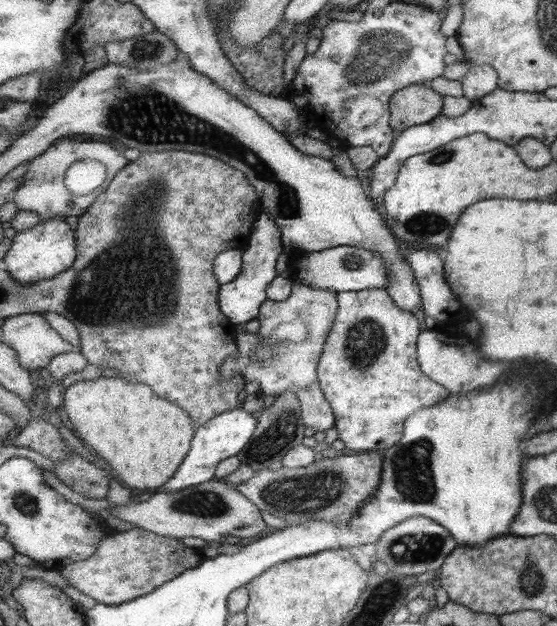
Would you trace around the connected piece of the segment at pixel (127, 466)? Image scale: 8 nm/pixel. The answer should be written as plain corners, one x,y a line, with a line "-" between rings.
119,377
86,380
68,389
64,402
75,433
93,452
103,457
107,464
114,468
113,471
120,478
122,485
128,485
128,488
162,488
175,476
179,466
183,464
184,457
189,453
188,450
191,450
190,442
193,441
192,436
195,436
196,429
192,428
191,416
183,407
158,398
146,384
128,383
126,379

